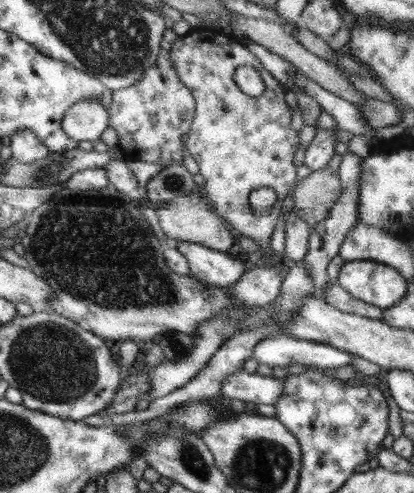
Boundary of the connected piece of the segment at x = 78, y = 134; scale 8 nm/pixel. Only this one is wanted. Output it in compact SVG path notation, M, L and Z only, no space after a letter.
M85 100L71 105L63 115L63 133L67 138L95 143L110 127L109 110L100 100Z

